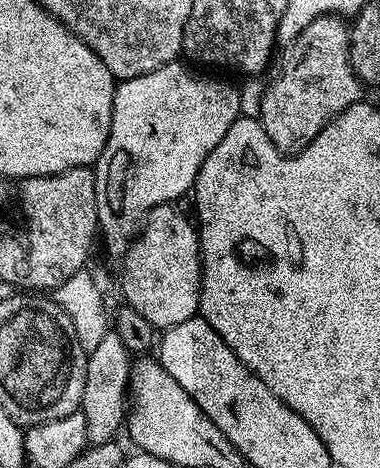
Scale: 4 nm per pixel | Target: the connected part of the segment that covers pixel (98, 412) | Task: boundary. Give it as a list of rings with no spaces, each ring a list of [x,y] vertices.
[[[115,333],[101,338],[100,345],[87,354],[86,372],[84,373],[84,397],[81,413],[88,425],[88,440],[91,444],[109,443],[115,438],[118,426],[123,426],[124,416],[128,411],[128,388],[132,354],[124,342]]]

